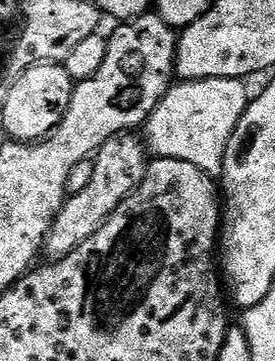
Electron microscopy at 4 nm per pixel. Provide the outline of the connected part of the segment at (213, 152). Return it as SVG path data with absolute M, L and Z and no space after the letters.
M237 77L171 84L156 110L154 142L149 142L149 152L155 158L180 159L208 174L221 174L228 143L252 100L251 94L246 94L246 85Z

